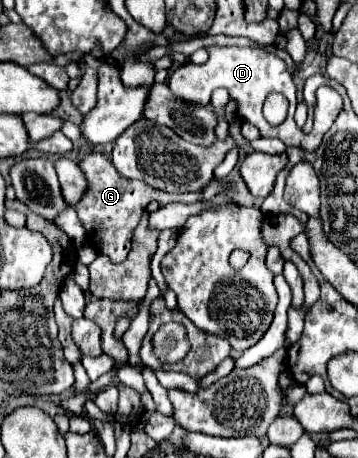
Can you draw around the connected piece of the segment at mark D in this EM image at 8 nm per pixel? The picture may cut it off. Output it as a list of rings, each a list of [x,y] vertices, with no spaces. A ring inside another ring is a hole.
[[[206,47],[208,51],[208,61],[204,65],[194,65],[190,62],[183,64],[170,75],[168,85],[174,91],[174,95],[178,95],[184,101],[190,103],[198,103],[198,105],[206,105],[210,103],[210,95],[216,87],[226,87],[228,93],[238,99],[238,115],[246,121],[250,121],[252,125],[258,127],[262,137],[278,137],[282,139],[286,145],[298,145],[302,141],[302,131],[298,129],[296,121],[294,121],[294,109],[296,109],[296,85],[292,81],[292,75],[286,69],[286,63],[282,59],[278,59],[276,55],[270,55],[261,48],[238,48],[238,47]],[[272,91],[280,91],[284,93],[284,97],[290,101],[288,107],[288,117],[282,125],[272,127],[264,115],[262,115],[262,103],[266,99],[268,93]]]

